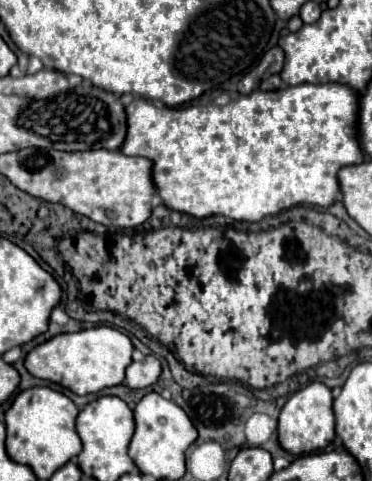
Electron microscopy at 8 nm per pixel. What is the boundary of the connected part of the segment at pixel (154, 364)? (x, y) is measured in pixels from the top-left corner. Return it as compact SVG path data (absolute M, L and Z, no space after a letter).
M147 355L143 361L133 361L127 367L127 377L125 377L125 385L129 385L131 389L143 389L153 385L161 375L161 363L157 357Z

